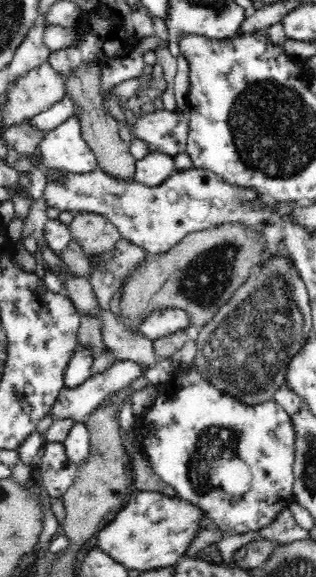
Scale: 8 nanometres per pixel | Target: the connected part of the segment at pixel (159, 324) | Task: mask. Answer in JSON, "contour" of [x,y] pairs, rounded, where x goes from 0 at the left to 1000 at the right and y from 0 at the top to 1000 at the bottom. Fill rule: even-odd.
{"contour":[[[484,536],[434,565],[434,574],[478,591],[585,574],[604,563],[604,549],[585,536]]]}

